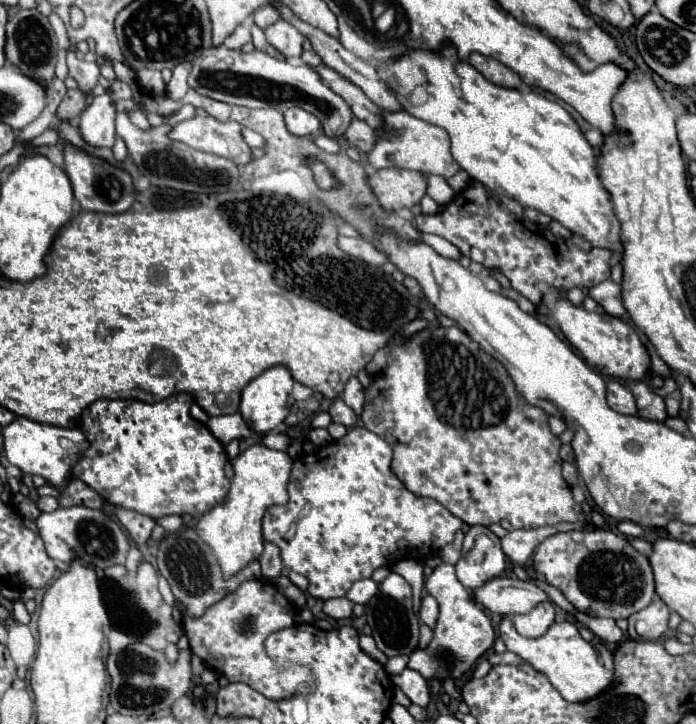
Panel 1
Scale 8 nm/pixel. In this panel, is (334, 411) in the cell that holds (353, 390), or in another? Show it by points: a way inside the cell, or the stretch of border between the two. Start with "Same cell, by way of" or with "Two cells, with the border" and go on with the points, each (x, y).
Two cells, with the border (342, 396), (343, 401), (349, 407), (351, 407), (351, 409), (359, 417)

